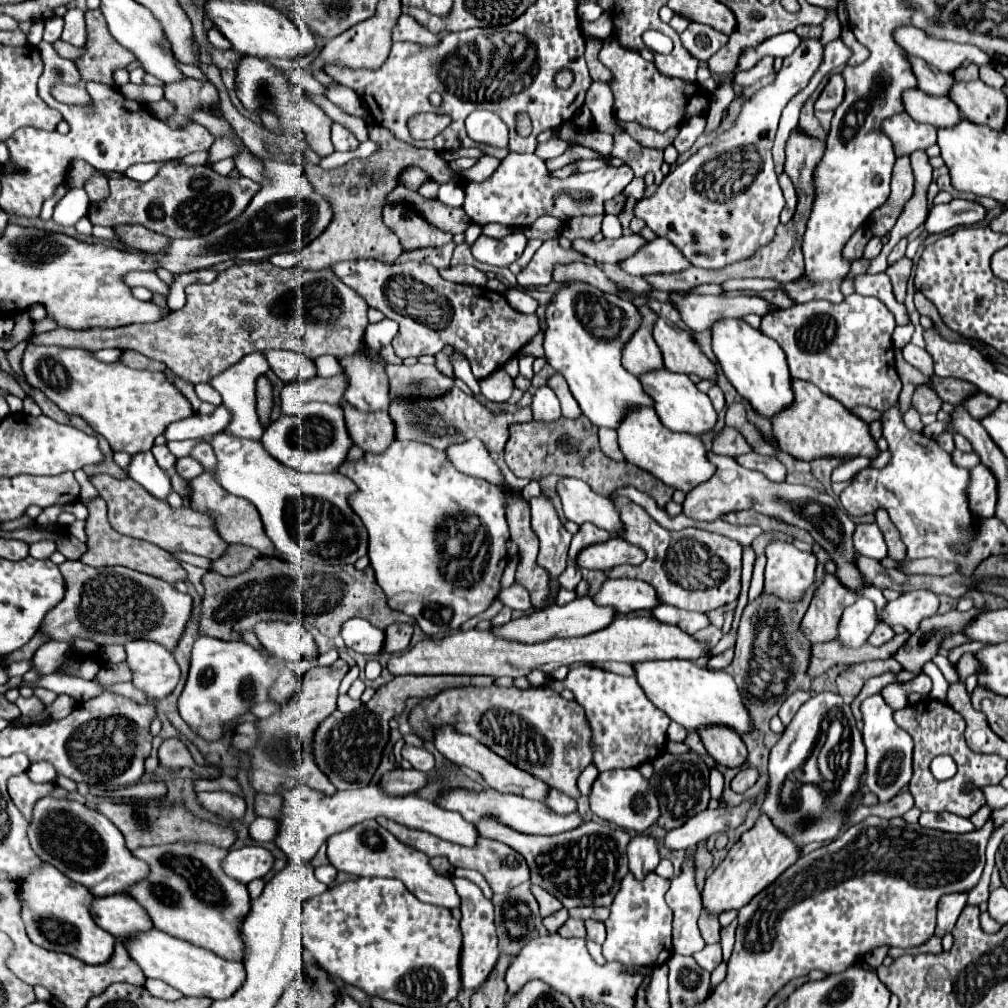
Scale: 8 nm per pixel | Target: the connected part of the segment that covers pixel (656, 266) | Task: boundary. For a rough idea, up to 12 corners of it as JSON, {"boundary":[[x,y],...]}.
{"boundary":[[666,238],[646,242],[618,266],[632,276],[680,272],[690,264]]}

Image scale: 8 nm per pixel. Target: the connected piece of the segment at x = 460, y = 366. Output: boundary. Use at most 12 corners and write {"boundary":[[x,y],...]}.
{"boundary":[[452,352],[454,376],[460,378],[474,394],[480,394],[478,380],[462,354]]}

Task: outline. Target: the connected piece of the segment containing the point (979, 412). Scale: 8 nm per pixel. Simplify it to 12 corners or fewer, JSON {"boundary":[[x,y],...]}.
{"boundary":[[976,392],[962,406],[978,420],[990,414],[996,398]]}

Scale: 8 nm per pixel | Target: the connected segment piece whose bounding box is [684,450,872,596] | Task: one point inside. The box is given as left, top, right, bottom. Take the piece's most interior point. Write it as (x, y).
(732, 488)

